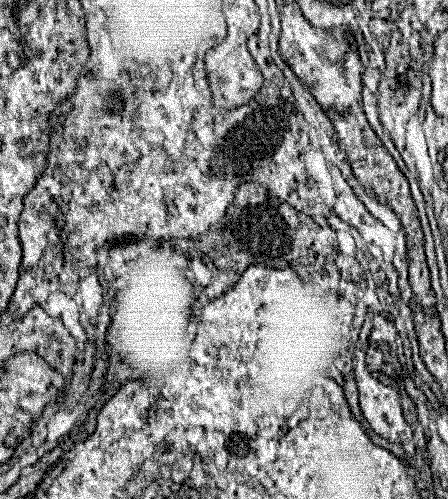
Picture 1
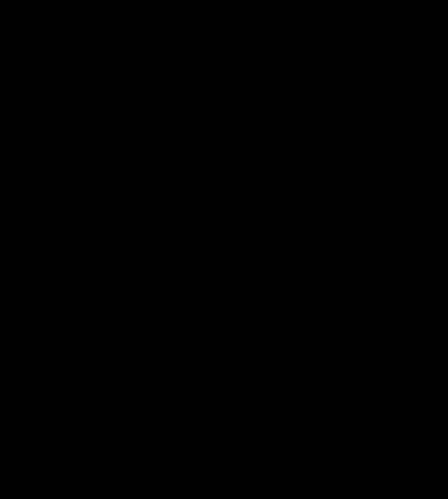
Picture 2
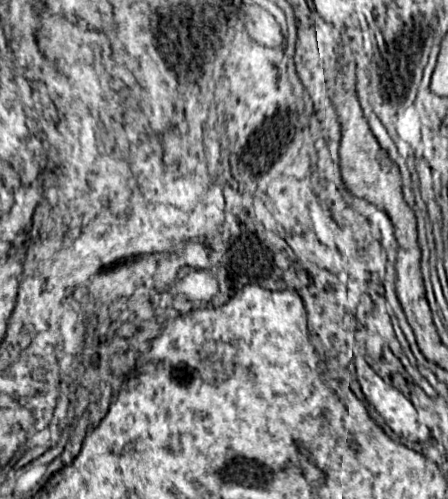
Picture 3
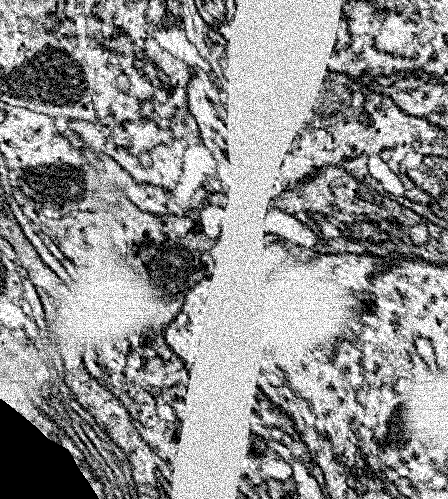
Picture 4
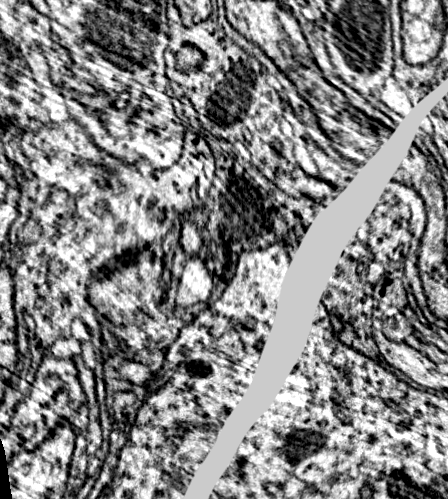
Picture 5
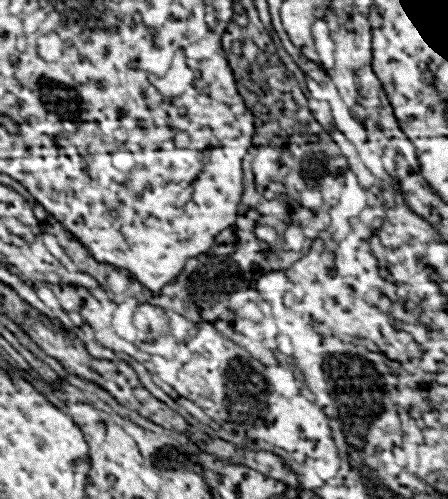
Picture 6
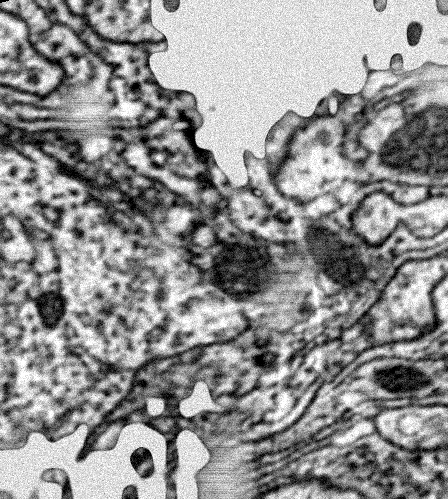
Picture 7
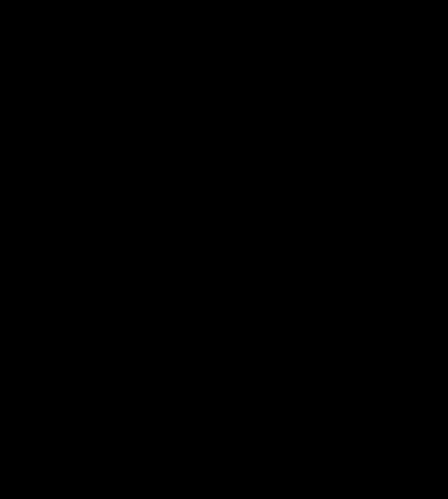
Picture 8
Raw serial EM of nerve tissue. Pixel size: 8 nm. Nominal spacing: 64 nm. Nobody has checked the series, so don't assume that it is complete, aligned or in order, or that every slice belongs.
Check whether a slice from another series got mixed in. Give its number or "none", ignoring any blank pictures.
none

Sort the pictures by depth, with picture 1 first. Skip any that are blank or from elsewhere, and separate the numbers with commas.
1, 7, 5, 3, 4, 6

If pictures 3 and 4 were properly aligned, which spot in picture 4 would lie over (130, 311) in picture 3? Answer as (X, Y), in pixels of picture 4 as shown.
(335, 221)

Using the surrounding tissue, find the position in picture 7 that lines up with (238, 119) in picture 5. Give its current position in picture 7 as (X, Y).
(325, 271)

